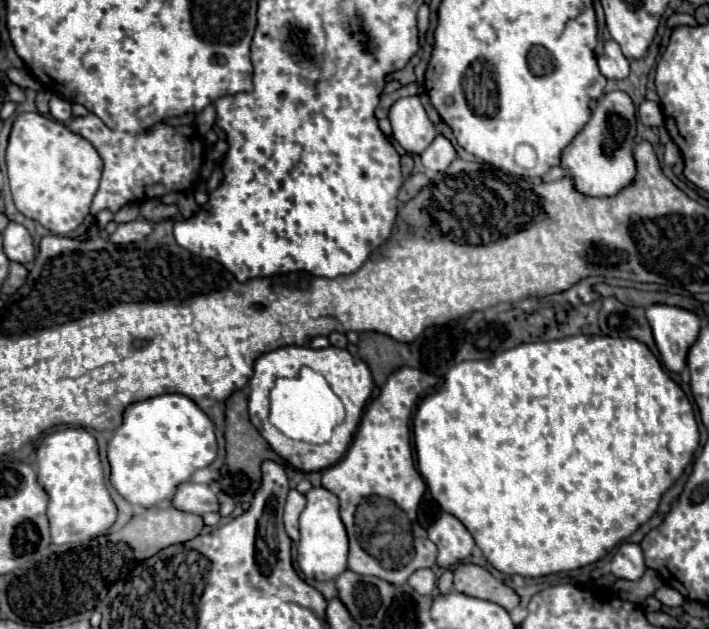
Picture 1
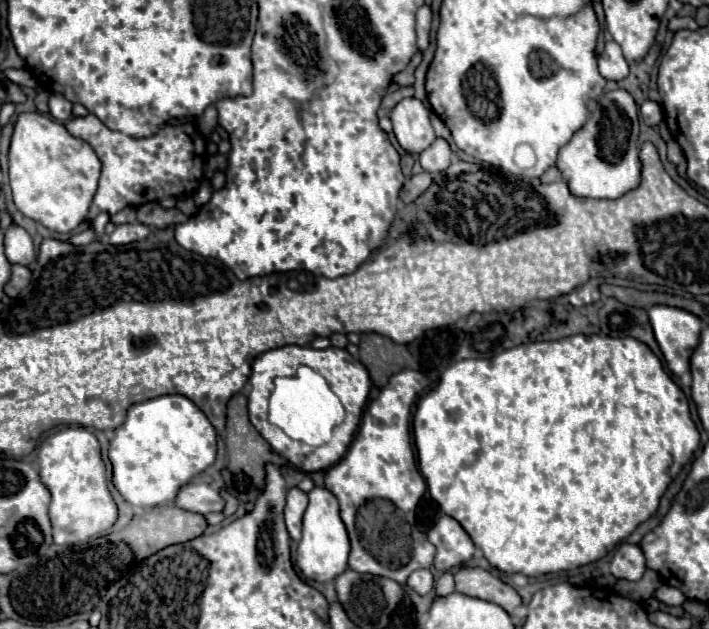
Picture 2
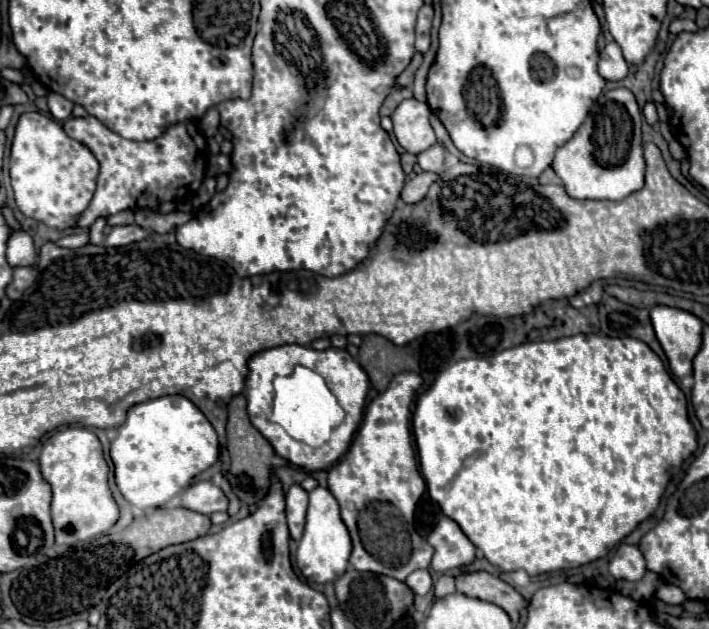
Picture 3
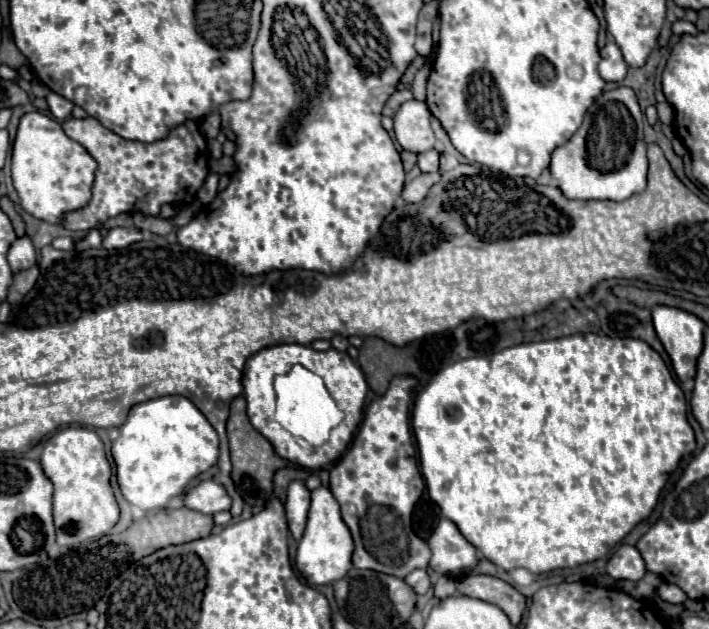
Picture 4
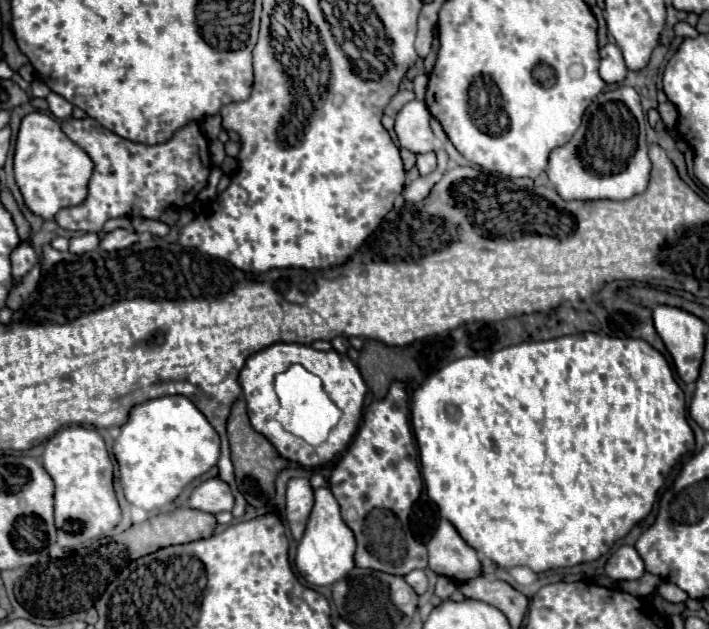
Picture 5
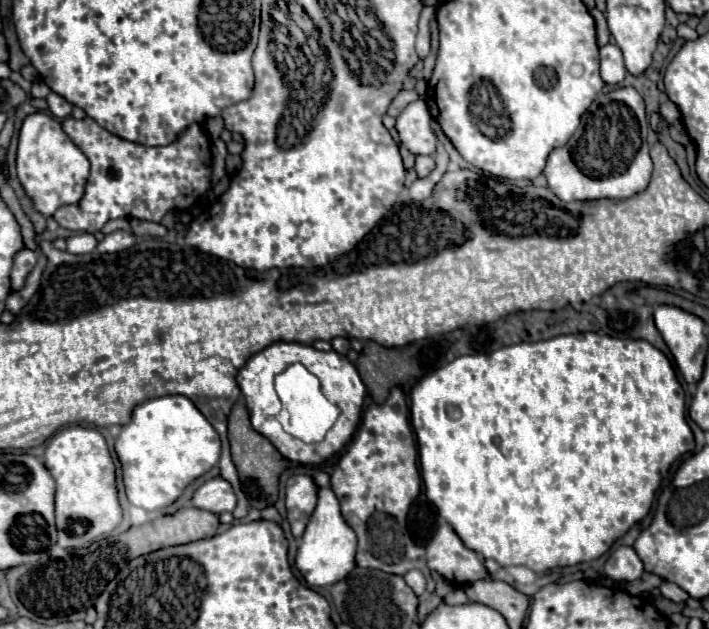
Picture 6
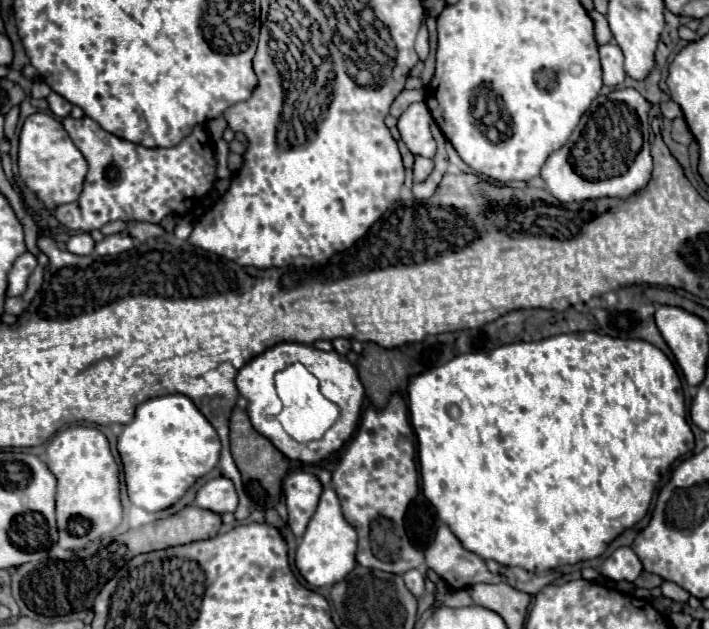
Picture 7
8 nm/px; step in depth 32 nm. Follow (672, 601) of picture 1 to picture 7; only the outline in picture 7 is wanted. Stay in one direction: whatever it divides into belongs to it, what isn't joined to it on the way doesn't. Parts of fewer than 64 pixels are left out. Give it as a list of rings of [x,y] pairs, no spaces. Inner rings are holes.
[[[664,582],[660,588],[662,588],[662,594],[664,594],[666,598],[670,598],[670,600],[688,602],[688,598],[690,598],[690,594],[688,594],[684,588],[680,588],[678,584],[674,584],[674,582]]]

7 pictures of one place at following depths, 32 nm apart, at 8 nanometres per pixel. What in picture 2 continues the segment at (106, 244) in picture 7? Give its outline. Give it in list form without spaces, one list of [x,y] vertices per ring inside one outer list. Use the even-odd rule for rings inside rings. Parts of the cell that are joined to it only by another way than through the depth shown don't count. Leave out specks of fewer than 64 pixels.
[[[140,222],[120,224],[108,236],[108,244],[112,244],[112,246],[124,246],[124,244],[130,244],[130,242],[136,242],[136,240],[144,240],[148,234],[150,234],[150,228],[144,226],[144,224],[140,224]]]

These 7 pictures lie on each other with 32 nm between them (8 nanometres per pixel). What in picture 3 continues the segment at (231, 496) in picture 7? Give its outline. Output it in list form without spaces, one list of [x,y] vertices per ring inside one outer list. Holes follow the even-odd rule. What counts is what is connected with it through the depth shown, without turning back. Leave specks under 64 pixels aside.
[[[204,480],[194,486],[188,486],[180,496],[180,504],[184,508],[200,512],[200,514],[212,514],[212,512],[226,510],[228,498],[224,496],[224,492],[216,484]]]

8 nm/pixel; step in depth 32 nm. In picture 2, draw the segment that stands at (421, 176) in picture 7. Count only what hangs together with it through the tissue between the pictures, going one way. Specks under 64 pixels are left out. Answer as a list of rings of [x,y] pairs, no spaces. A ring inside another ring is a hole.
[[[438,138],[430,148],[426,148],[418,156],[420,166],[426,172],[444,172],[448,168],[448,164],[450,164],[450,158],[452,158],[452,150],[446,144],[446,140],[442,140],[442,138]]]

